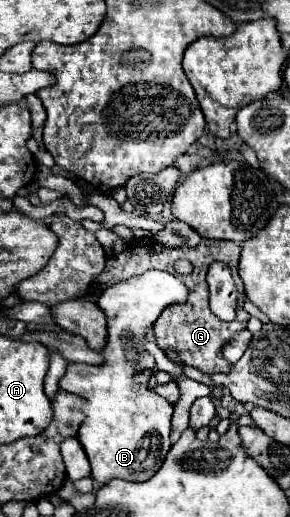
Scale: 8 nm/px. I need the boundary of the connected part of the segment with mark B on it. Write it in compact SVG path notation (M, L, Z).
M150 269L104 289L98 299L98 307L108 319L108 345L102 351L106 363L70 363L66 375L60 379L60 387L64 391L72 391L88 401L86 419L80 425L78 441L88 455L92 479L100 485L106 485L112 479L146 481L162 467L166 459L174 409L164 397L148 389L146 383L136 383L132 375L156 365L154 357L144 353L144 331L154 325L166 305L186 303L186 299L188 287L180 281L180 277L158 269Z

